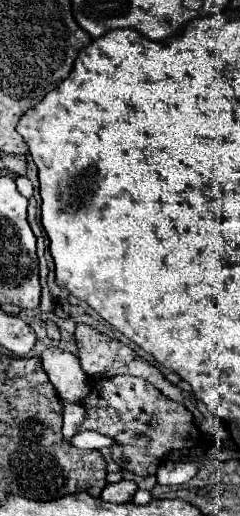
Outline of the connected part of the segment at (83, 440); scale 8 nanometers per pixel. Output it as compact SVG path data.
M85 430L78 432L72 439L71 443L82 449L102 449L104 447L112 447L116 445L116 442L107 436L98 434L91 430Z

